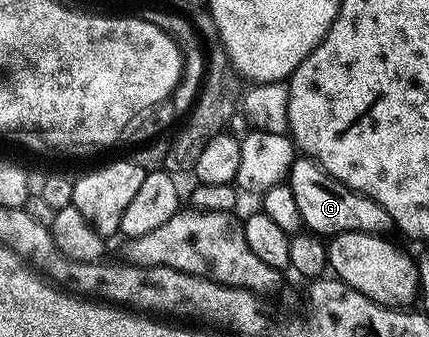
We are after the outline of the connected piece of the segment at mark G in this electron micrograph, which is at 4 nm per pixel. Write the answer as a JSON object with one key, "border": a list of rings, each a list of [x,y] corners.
{"border":[[[295,157],[289,167],[288,185],[296,200],[296,208],[302,217],[302,226],[318,236],[333,236],[344,232],[378,234],[387,227],[391,227],[389,212],[380,208],[376,200],[365,198],[357,190],[345,186],[343,182],[337,182],[312,158]]]}

